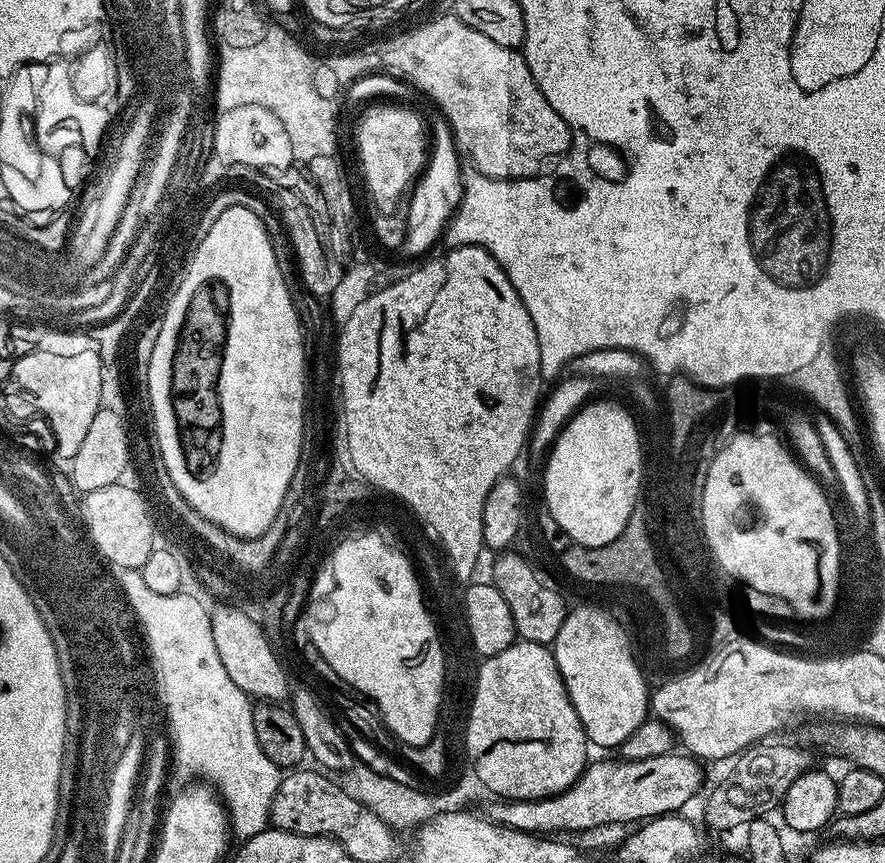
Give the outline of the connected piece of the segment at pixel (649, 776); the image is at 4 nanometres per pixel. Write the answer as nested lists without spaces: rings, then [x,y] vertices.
[[[669,754],[658,758],[642,758],[641,760],[600,760],[589,763],[578,779],[572,783],[565,792],[556,796],[547,796],[545,800],[514,800],[501,803],[495,819],[507,828],[516,828],[519,832],[531,832],[533,834],[558,834],[558,831],[574,831],[574,834],[585,832],[594,826],[606,824],[635,825],[635,820],[647,822],[658,816],[679,813],[680,807],[695,794],[704,780],[704,772],[701,761],[691,755],[676,756]]]

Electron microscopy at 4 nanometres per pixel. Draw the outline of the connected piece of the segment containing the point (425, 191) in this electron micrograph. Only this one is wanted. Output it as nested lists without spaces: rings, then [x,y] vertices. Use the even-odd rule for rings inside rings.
[[[436,115],[434,120],[434,134],[432,133],[432,147],[421,178],[413,187],[409,216],[407,222],[406,243],[403,251],[410,256],[423,257],[436,238],[443,233],[445,224],[451,214],[459,207],[463,196],[463,169],[460,168],[460,154],[452,135],[452,129],[443,115]]]

